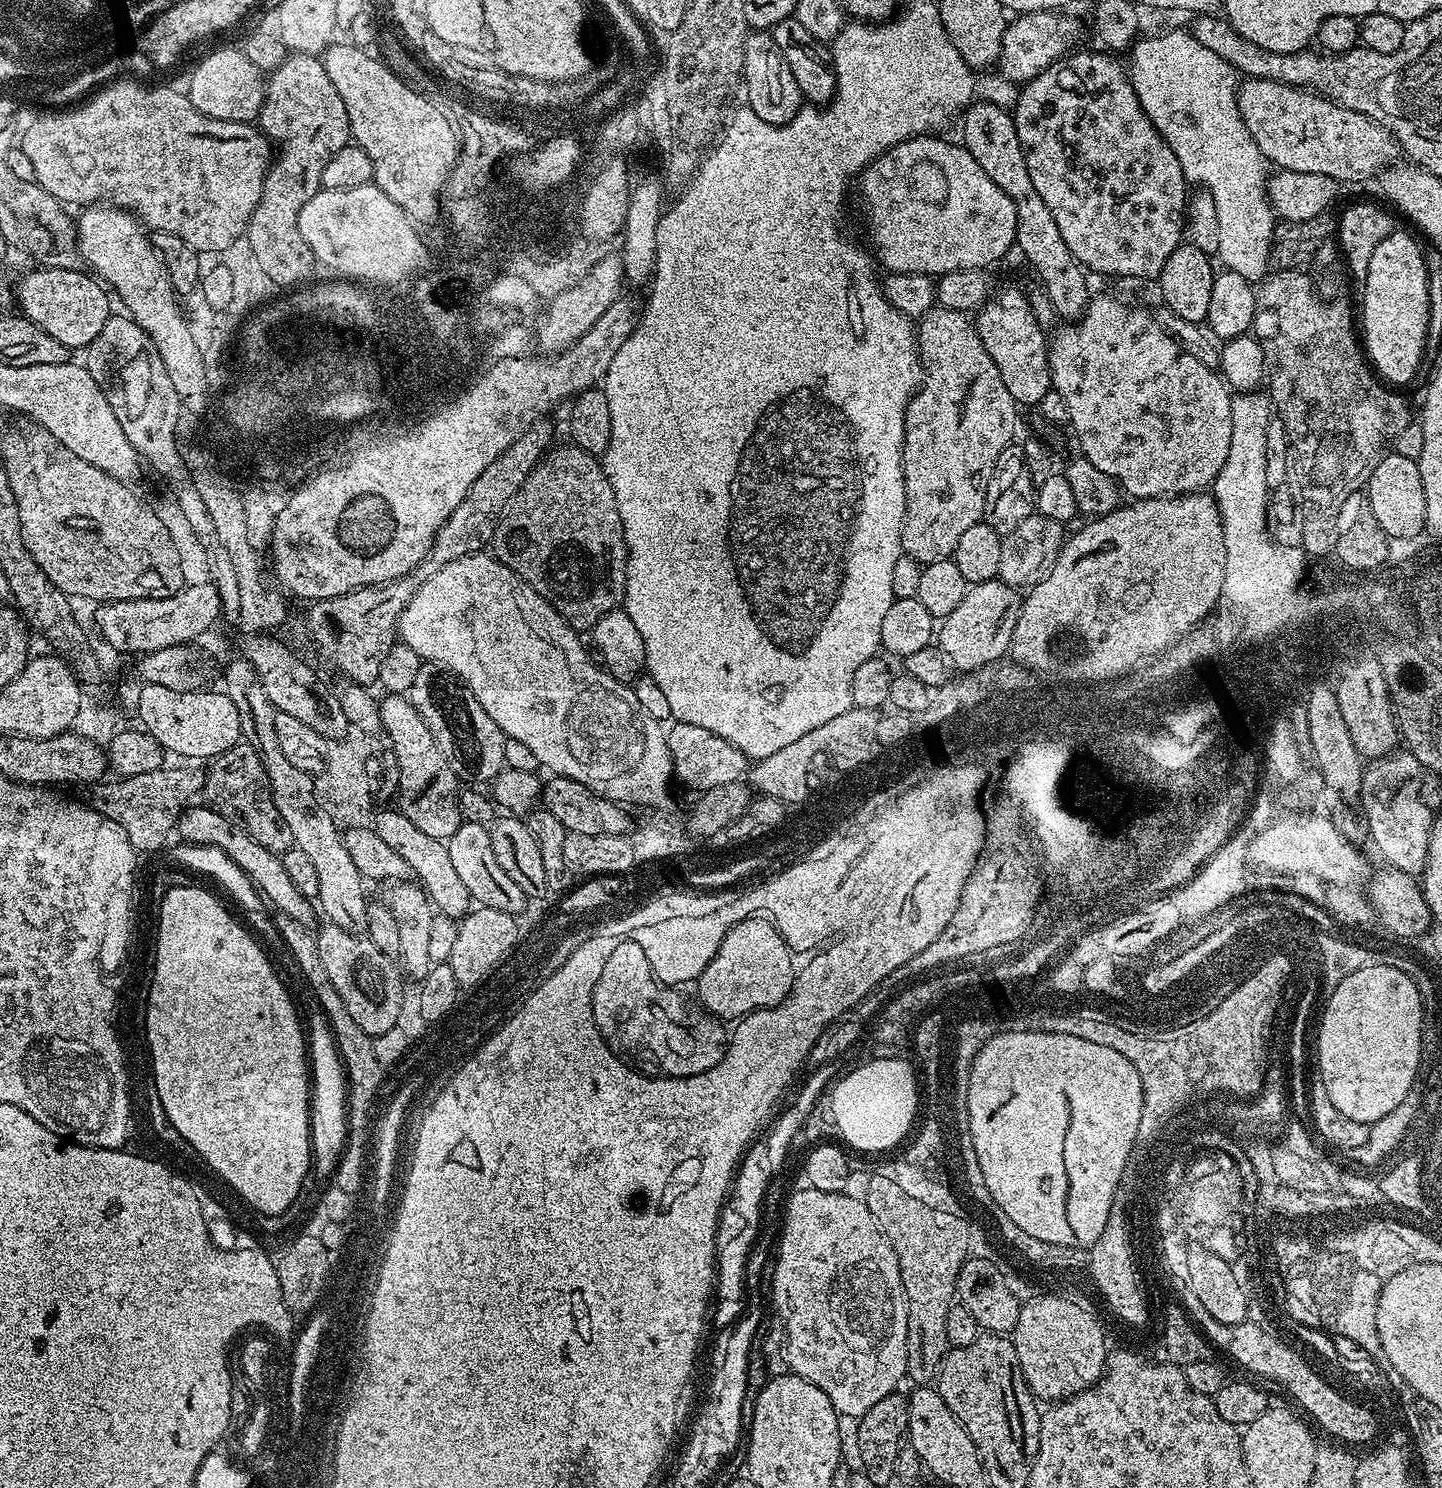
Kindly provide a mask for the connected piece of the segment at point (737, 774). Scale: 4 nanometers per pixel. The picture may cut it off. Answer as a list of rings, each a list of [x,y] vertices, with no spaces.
[[[676,722],[671,727],[667,729],[666,735],[672,755],[672,771],[679,783],[681,780],[686,787],[693,788],[696,794],[703,794],[714,786],[726,786],[726,782],[738,782],[747,777],[750,767],[748,756],[738,750],[738,746],[726,742],[726,738],[710,734],[710,730],[693,724]]]

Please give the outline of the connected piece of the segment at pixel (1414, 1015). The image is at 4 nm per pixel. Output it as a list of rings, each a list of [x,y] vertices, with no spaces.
[[[1368,968],[1360,976],[1352,976],[1340,992],[1327,997],[1324,1017],[1320,1020],[1320,1037],[1314,1042],[1314,1049],[1322,1058],[1322,1072],[1319,1074],[1334,1102],[1338,1114],[1354,1118],[1354,1122],[1375,1124],[1384,1115],[1394,1110],[1400,1098],[1406,1095],[1406,1082],[1412,1074],[1416,1061],[1416,1040],[1420,1032],[1420,1004],[1416,1000],[1416,988],[1395,972],[1393,968]]]

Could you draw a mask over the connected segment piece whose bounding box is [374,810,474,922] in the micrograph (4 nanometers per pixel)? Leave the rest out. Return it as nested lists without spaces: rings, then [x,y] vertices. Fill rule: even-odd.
[[[402,811],[380,812],[376,816],[374,829],[381,836],[382,841],[394,850],[395,854],[412,867],[415,879],[428,894],[432,901],[432,907],[441,916],[449,916],[451,920],[457,922],[464,919],[474,907],[474,901],[470,890],[460,879],[454,870],[454,865],[450,858],[450,850],[445,841],[438,838],[430,838],[423,831],[418,830],[414,823]]]

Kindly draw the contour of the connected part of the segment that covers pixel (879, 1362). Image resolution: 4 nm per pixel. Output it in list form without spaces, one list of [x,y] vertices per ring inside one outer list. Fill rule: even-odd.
[[[802,1186],[788,1200],[788,1209],[784,1212],[784,1233],[780,1236],[780,1253],[776,1256],[776,1269],[772,1272],[772,1300],[776,1303],[779,1323],[784,1325],[784,1353],[788,1356],[789,1369],[806,1382],[818,1386],[826,1398],[835,1406],[841,1417],[859,1418],[866,1414],[870,1406],[895,1393],[900,1388],[900,1379],[905,1379],[908,1370],[906,1358],[906,1322],[908,1321],[908,1303],[906,1290],[902,1286],[902,1274],[898,1258],[894,1254],[891,1242],[880,1229],[874,1214],[867,1203],[858,1198],[850,1198],[845,1192],[827,1193],[823,1190]]]

